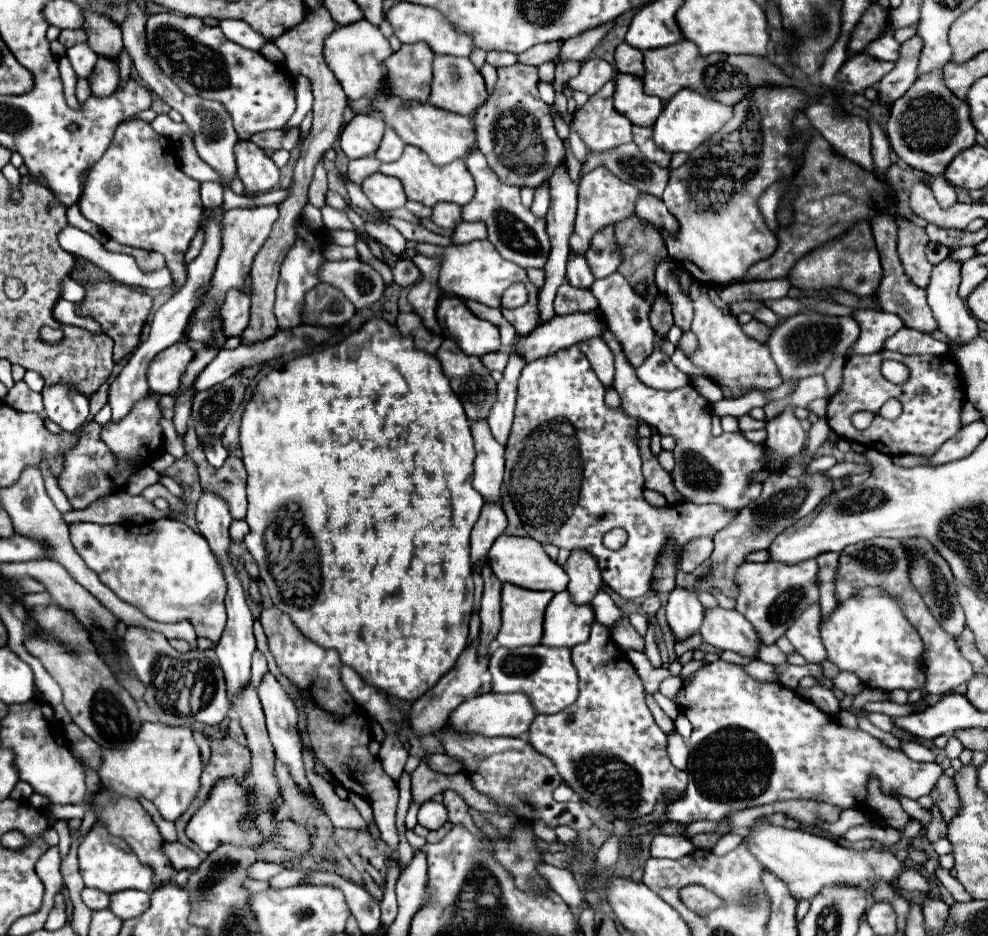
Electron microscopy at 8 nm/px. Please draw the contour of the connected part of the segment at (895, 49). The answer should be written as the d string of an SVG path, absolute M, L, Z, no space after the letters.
M881 36L881 38L873 40L873 42L865 48L865 52L869 52L871 58L895 62L897 56L899 56L899 42L897 42L893 36Z

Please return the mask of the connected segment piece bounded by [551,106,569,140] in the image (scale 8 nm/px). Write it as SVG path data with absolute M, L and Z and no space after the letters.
M551 106L551 116L553 116L553 122L555 122L555 130L557 130L557 134L565 140L565 138L569 136L569 124L559 116L559 112L557 112L555 106Z

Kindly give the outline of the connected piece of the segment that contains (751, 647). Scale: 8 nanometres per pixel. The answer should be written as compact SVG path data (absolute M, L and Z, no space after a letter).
M721 606L705 610L699 634L707 644L719 650L733 650L747 658L757 654L757 634L749 620L745 620L737 610L725 610Z

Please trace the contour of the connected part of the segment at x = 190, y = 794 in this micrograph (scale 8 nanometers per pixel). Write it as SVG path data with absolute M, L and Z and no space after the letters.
M143 722L127 748L101 748L101 766L97 772L101 784L115 796L145 796L159 808L165 820L177 820L199 790L201 770L199 746L195 744L191 730Z

